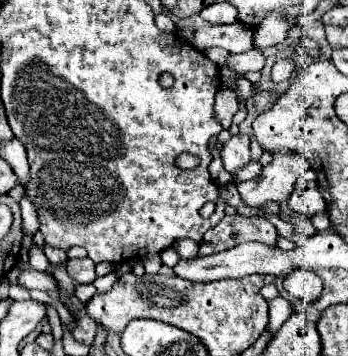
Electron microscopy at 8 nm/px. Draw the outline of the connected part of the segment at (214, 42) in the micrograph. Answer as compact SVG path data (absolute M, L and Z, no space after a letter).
M236 22L230 26L204 26L194 32L192 44L198 50L220 46L228 52L248 52L252 48L252 28Z

